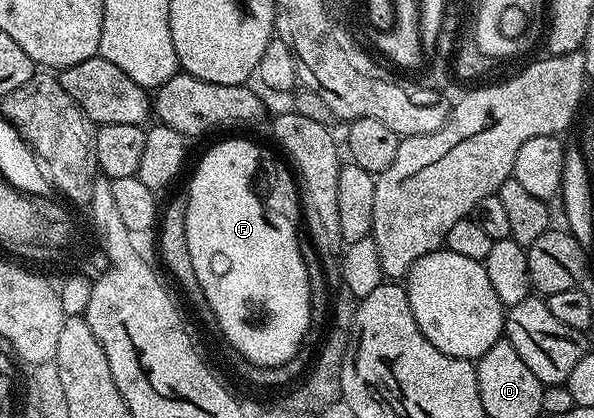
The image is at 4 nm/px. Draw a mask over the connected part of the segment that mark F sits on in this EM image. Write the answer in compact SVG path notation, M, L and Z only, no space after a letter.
M224 140L197 162L186 189L186 243L194 261L194 274L198 274L202 294L206 294L208 312L216 315L216 324L229 346L257 368L277 368L301 351L300 343L308 327L313 327L312 295L298 228L268 228L264 216L260 216L260 204L256 204L260 195L256 193L256 175L252 172L252 164L256 164L260 152L248 140Z

